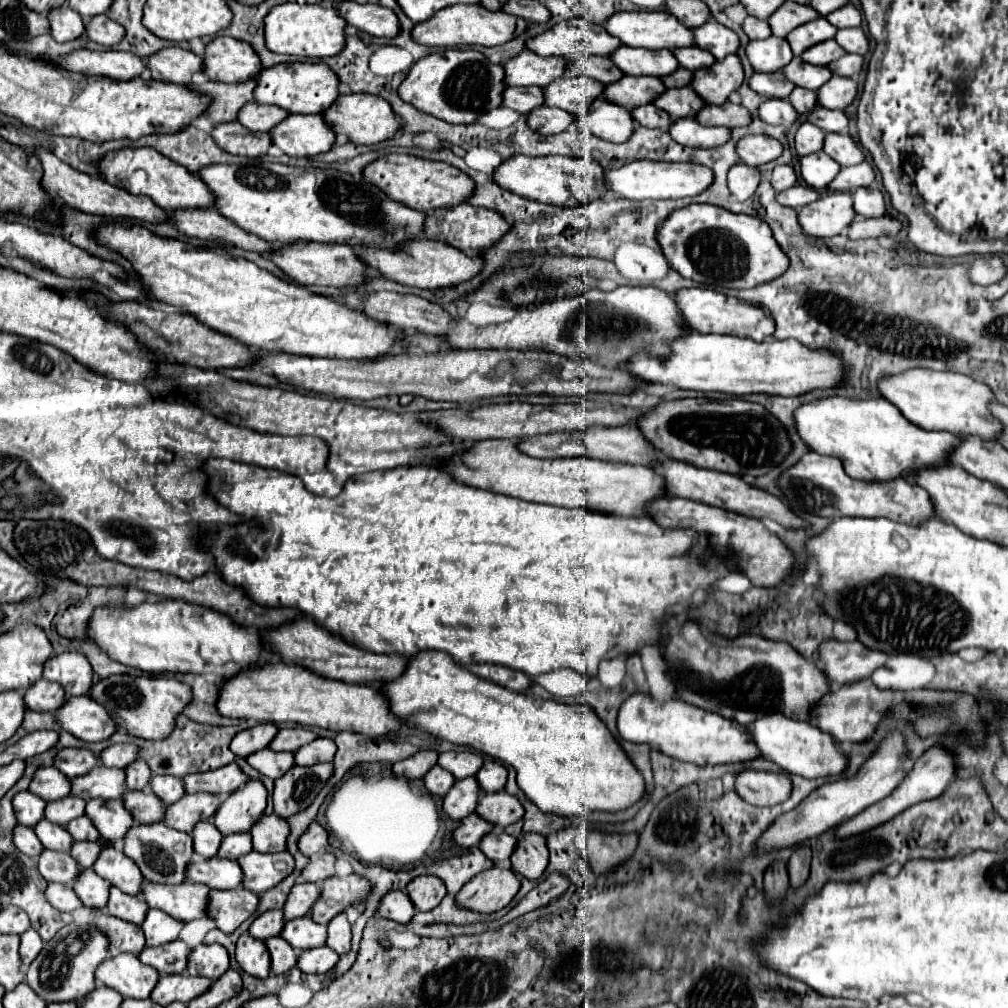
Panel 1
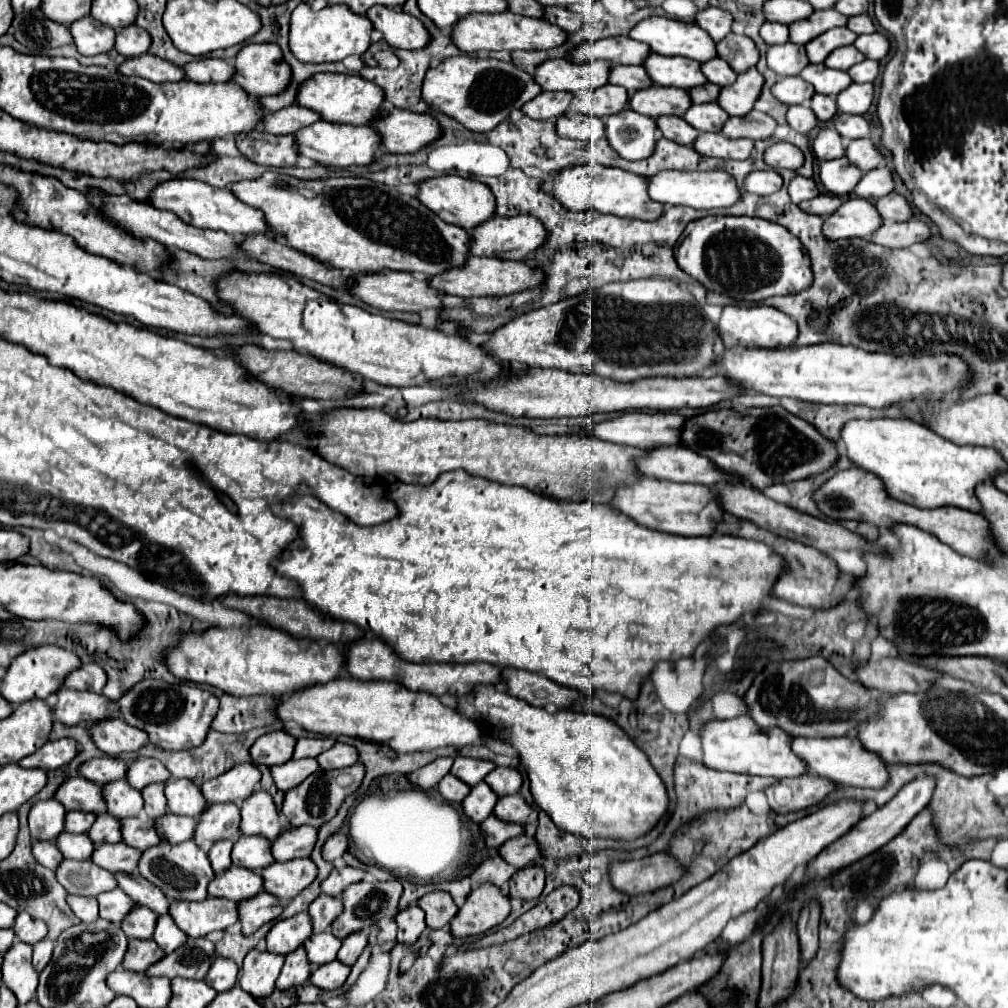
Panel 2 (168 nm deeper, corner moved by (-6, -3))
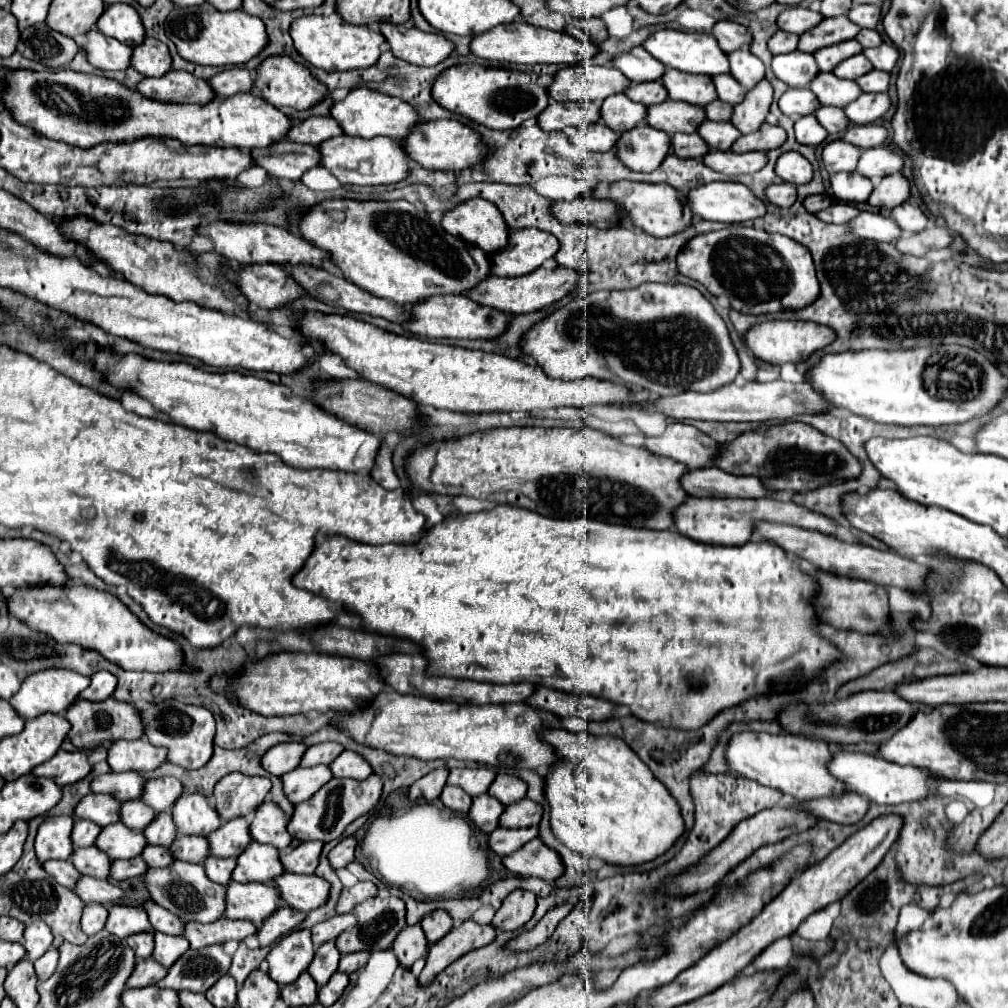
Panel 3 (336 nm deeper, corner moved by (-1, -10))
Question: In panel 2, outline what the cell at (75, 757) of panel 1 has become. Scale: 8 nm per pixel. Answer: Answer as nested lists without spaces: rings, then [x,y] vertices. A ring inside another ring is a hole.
[[[92,758],[90,762],[80,766],[80,776],[84,776],[86,780],[92,780],[96,784],[110,784],[114,780],[122,780],[126,778],[126,770],[128,764],[118,760],[118,758]]]

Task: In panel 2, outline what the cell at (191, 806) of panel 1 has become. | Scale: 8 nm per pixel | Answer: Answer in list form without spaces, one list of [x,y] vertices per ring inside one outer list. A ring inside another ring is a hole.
[[[212,804],[198,816],[194,842],[208,850],[218,840],[232,840],[240,834],[240,808],[236,804]]]

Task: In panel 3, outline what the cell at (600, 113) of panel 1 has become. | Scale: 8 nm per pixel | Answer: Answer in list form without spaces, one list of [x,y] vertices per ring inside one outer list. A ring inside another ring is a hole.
[[[645,123],[621,133],[615,143],[617,157],[623,161],[625,167],[631,171],[651,173],[661,165],[665,155],[669,153],[671,137],[665,131],[653,129]]]

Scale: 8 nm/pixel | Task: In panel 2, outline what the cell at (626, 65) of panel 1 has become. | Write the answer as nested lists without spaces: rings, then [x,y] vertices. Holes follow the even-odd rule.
[[[650,54],[644,68],[648,76],[660,86],[690,90],[706,82],[700,62],[690,62],[690,58],[662,58],[660,54]]]

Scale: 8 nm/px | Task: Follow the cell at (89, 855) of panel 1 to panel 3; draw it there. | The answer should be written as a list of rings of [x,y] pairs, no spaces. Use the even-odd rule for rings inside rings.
[[[141,857],[117,859],[117,861],[111,861],[111,867],[109,867],[109,879],[113,881],[139,877],[141,873],[145,873],[145,861],[141,861]]]

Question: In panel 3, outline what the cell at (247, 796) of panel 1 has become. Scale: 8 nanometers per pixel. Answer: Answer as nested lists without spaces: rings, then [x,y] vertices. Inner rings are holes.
[[[265,801],[261,807],[257,807],[255,817],[249,825],[249,831],[251,831],[253,841],[267,843],[283,851],[291,843],[291,837],[285,825],[287,825],[285,813],[273,801]]]

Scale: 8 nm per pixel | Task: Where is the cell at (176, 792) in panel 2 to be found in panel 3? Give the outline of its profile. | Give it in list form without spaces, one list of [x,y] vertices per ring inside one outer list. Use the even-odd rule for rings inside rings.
[[[183,793],[171,809],[177,833],[185,835],[207,835],[221,825],[215,809],[209,807],[207,799],[199,793]]]

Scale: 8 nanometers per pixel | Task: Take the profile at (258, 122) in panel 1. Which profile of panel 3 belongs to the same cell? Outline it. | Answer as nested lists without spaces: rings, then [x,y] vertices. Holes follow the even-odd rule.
[[[307,117],[305,121],[299,121],[293,125],[293,129],[287,131],[289,141],[297,143],[309,143],[309,145],[319,145],[321,141],[341,135],[341,127],[333,117]]]

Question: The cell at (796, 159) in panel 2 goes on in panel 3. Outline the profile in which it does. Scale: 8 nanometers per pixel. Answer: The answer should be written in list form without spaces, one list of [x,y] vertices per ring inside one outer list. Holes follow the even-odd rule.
[[[789,151],[779,155],[777,163],[775,163],[775,173],[793,185],[803,185],[809,183],[813,177],[813,167],[811,163],[797,151]]]

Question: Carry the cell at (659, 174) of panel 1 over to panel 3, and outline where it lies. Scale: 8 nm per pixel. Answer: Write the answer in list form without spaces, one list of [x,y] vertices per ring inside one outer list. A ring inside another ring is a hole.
[[[713,181],[689,189],[687,205],[693,215],[707,221],[743,223],[765,215],[765,205],[743,183]]]

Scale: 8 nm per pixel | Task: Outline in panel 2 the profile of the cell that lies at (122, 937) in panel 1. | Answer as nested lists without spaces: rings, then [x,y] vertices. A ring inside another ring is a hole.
[[[130,940],[122,968],[134,970],[134,972],[146,972],[154,962],[162,960],[162,956],[164,956],[164,952],[156,942],[152,942],[152,940]]]

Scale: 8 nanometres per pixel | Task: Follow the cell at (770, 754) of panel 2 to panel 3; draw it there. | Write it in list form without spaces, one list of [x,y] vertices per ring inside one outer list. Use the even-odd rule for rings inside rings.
[[[743,731],[735,733],[725,747],[725,761],[733,775],[753,779],[761,785],[779,789],[795,797],[797,801],[811,801],[817,797],[831,797],[833,793],[843,793],[845,787],[825,771],[829,761],[829,747],[825,741],[809,741],[807,737],[793,737],[789,733],[769,735]]]

